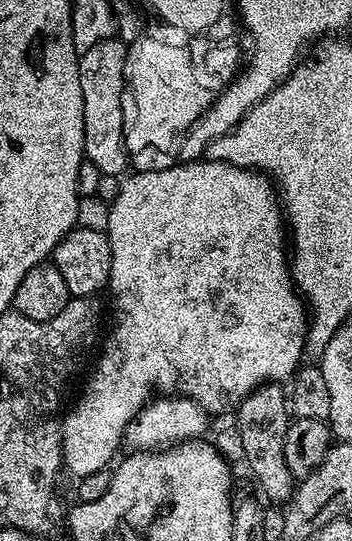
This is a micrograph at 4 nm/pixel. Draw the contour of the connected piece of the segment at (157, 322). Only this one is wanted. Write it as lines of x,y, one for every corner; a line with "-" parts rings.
196,160
180,161
164,170
131,172
120,181
119,195
109,203
109,228
105,232
111,249
109,290
112,290
111,298
115,301
115,318
119,321
119,326
112,328
111,339
103,346
99,367
88,376
79,402
73,403
71,411
62,415
63,466
66,473
68,470
69,473
75,474
76,479
80,479
89,476
89,472
108,469
112,465
111,457
118,452
119,445
124,445
129,424
142,412
144,406
152,401
151,390
159,389
158,393
163,396
193,400
211,416
227,413
230,415
257,387
282,383
282,378
290,379
300,369
307,344
309,314
305,309
304,299
296,291
289,269
285,215
278,201
255,202
255,178
256,171
245,170
228,162

